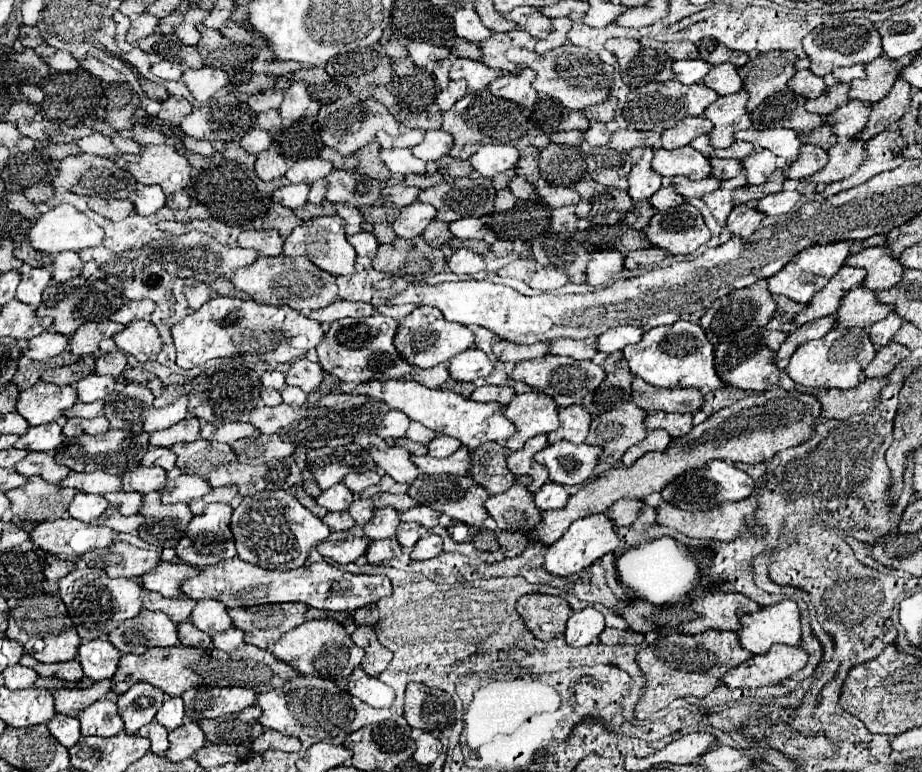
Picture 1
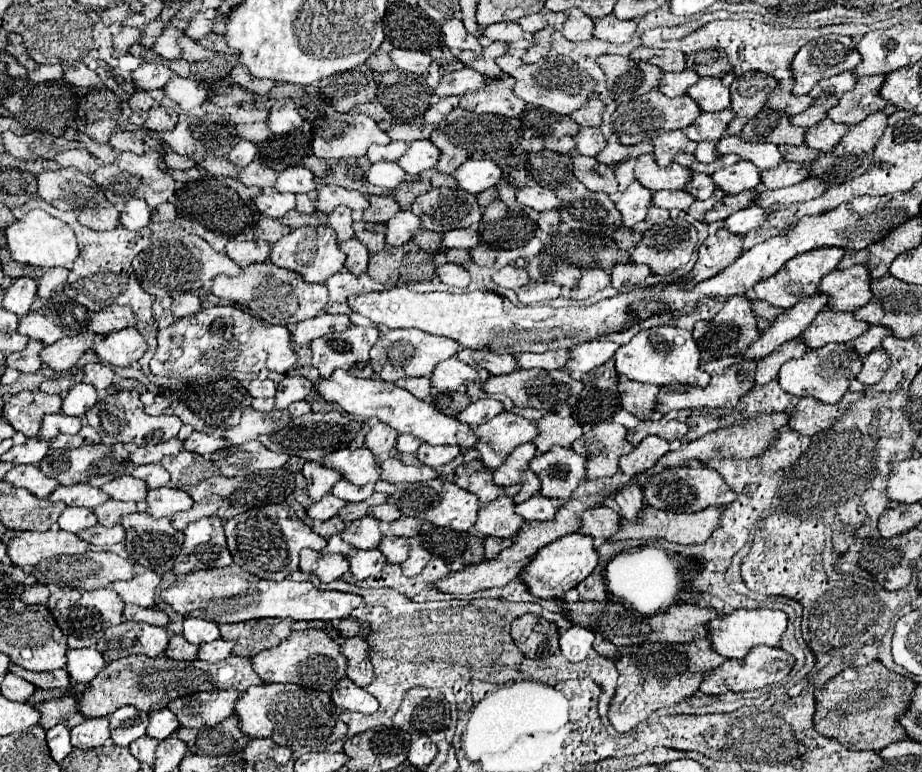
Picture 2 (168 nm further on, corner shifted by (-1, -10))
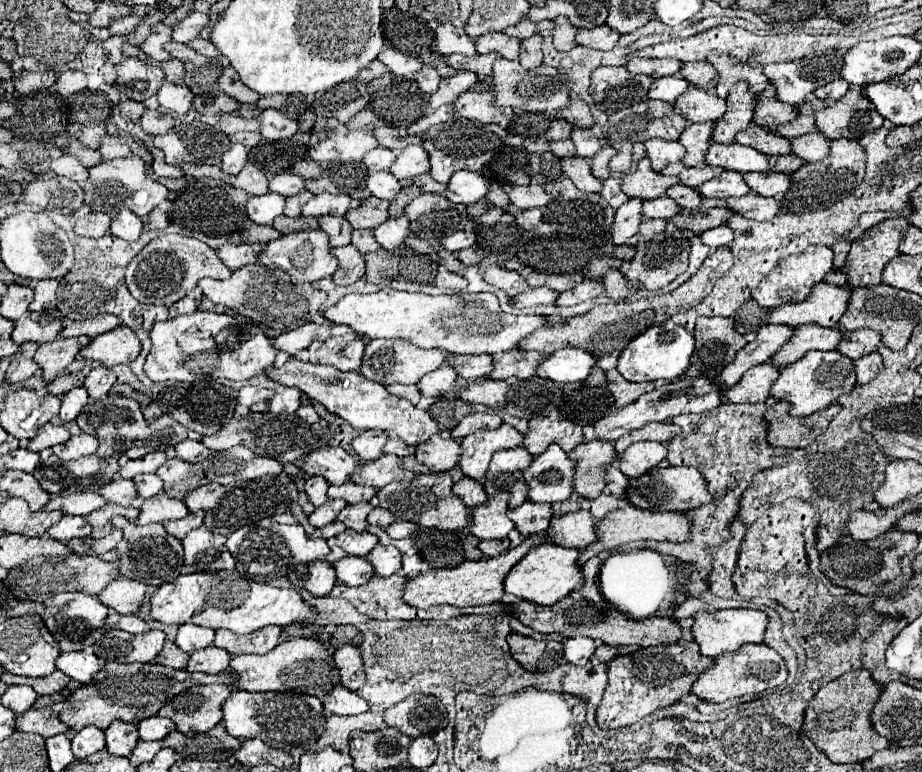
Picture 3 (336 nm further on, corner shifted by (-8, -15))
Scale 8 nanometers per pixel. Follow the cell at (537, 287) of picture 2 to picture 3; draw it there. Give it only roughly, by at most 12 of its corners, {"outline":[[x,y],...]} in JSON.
{"outline":[[535,287],[511,297],[519,309],[555,303],[559,293]]}

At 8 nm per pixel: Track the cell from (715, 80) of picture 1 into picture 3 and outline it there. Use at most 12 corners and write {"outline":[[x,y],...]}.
{"outline":[[689,85],[675,101],[675,111],[691,123],[717,121],[727,101]]}

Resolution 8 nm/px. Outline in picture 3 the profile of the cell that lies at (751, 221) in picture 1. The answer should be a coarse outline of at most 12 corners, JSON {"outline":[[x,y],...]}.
{"outline":[[717,247],[675,291],[599,305],[535,331],[523,351],[587,347],[619,357],[647,327],[685,313],[733,265]]}

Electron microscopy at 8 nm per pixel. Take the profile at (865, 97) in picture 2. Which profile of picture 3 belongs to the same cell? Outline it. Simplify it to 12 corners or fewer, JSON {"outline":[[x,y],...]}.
{"outline":[[851,91],[817,111],[829,139],[861,139],[883,125],[863,93]]}

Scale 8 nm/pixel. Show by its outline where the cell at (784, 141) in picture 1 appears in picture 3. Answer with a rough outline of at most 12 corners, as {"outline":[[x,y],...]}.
{"outline":[[713,143],[705,163],[749,173],[769,171],[769,157],[739,143]]}

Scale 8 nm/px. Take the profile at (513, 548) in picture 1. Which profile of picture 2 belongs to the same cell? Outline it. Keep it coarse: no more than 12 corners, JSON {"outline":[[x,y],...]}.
{"outline":[[484,540],[484,556],[496,558],[500,550],[508,548],[512,540]]}

